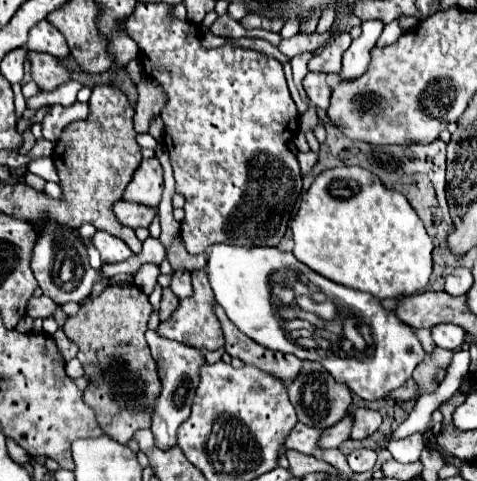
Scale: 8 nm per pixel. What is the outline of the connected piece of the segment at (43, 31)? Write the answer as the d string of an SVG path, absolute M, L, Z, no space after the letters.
M46 19L36 23L36 27L32 27L32 31L28 33L26 47L30 51L50 53L50 55L56 55L56 57L66 57L68 55L68 45L64 43L64 37Z

